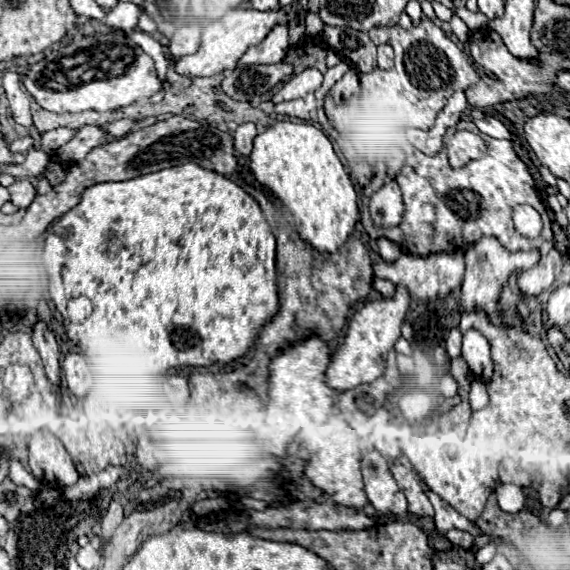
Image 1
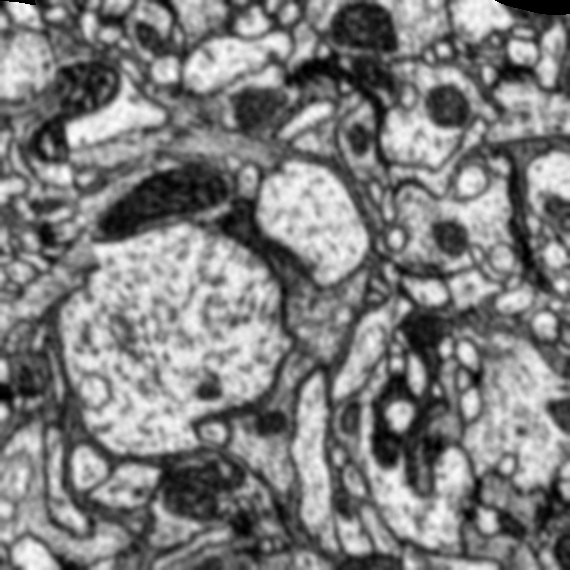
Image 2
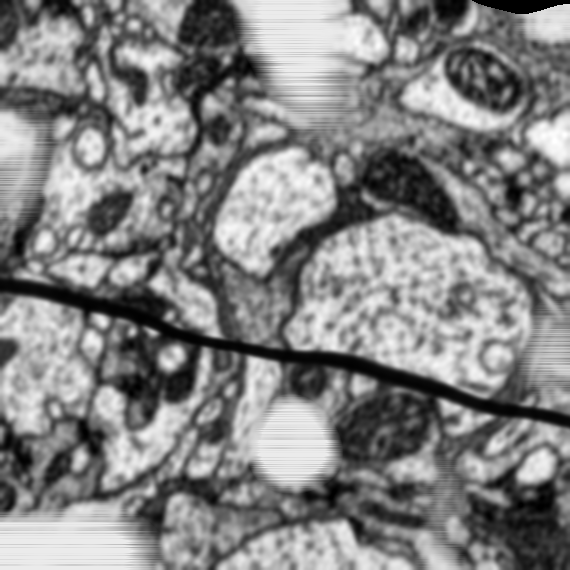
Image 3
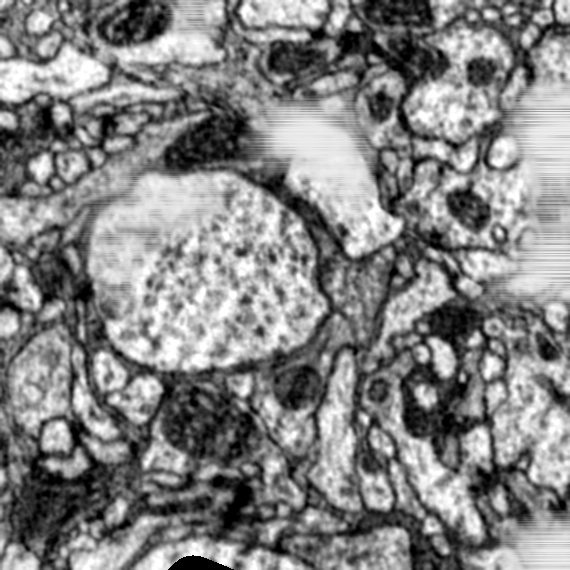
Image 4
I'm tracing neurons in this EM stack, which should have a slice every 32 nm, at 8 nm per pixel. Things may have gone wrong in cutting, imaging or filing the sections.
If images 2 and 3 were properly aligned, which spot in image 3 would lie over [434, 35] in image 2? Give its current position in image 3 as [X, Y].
[146, 13]

